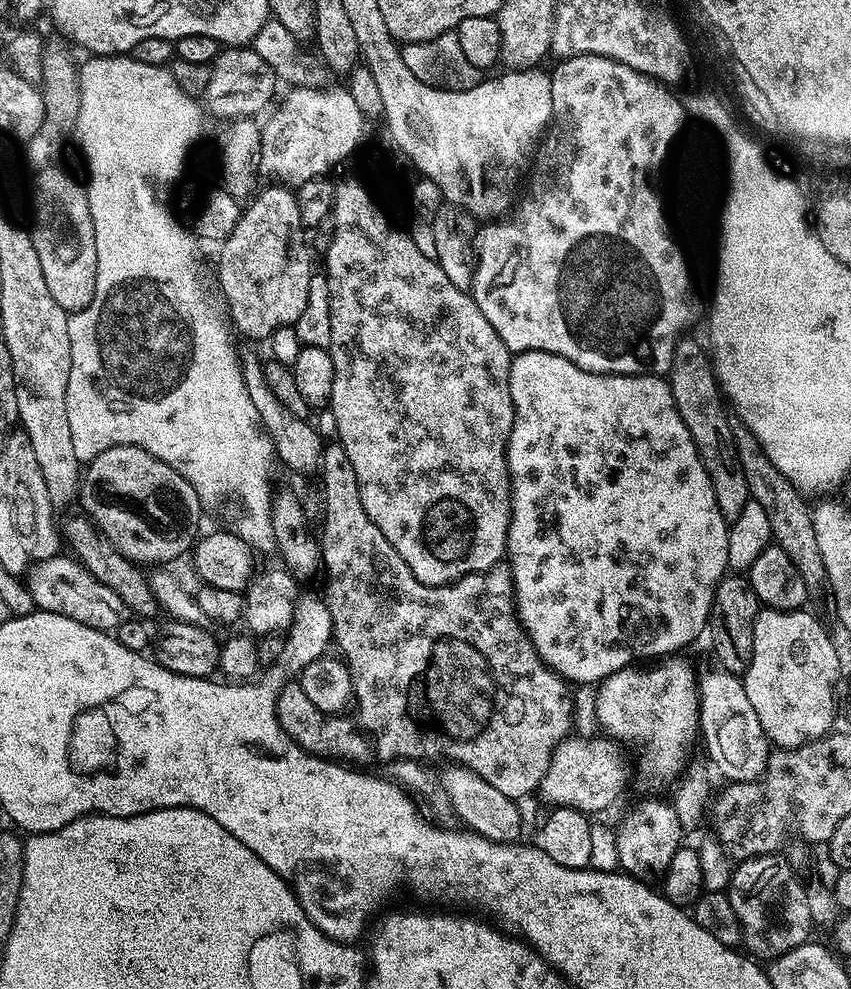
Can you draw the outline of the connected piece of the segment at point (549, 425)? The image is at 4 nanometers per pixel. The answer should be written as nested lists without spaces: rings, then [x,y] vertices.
[[[517,352],[513,355],[510,366],[510,398],[514,402],[514,426],[510,430],[510,438],[508,439],[508,476],[512,480],[512,521],[508,527],[506,560],[512,570],[512,587],[516,589],[516,605],[520,622],[527,629],[528,636],[531,637],[532,644],[536,647],[536,652],[544,659],[545,664],[555,669],[558,675],[573,685],[596,686],[610,674],[629,667],[635,661],[632,660],[635,656],[640,660],[646,659],[647,656],[668,658],[676,654],[679,648],[694,643],[703,632],[705,635],[710,624],[716,587],[729,571],[727,536],[730,524],[729,521],[725,520],[722,510],[718,510],[718,498],[714,498],[714,486],[710,482],[710,474],[706,474],[706,466],[694,446],[694,438],[690,438],[690,430],[686,430],[686,422],[682,422],[682,414],[678,414],[678,406],[674,402],[671,383],[664,376],[613,376],[607,372],[587,372],[574,362],[549,352]]]

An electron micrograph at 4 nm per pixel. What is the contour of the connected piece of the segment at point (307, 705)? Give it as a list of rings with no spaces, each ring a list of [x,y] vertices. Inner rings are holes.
[[[298,682],[287,684],[278,694],[276,717],[282,730],[286,730],[288,737],[315,756],[337,758],[346,762],[354,760],[358,764],[364,764],[368,759],[373,759],[372,745],[359,727],[351,719],[343,720],[345,718],[343,715],[318,710],[318,706],[314,706],[314,702],[310,702],[310,698],[306,698],[306,694]]]

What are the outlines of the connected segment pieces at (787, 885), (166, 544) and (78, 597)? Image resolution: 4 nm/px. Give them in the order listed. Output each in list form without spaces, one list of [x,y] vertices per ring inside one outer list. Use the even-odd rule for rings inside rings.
[[[784,854],[756,856],[752,860],[737,863],[726,891],[730,906],[734,906],[734,914],[738,914],[738,922],[742,922],[743,947],[749,948],[747,951],[753,957],[771,962],[776,957],[809,943],[812,904],[808,901],[808,892],[804,889],[803,882],[796,877],[791,862]]]
[[[114,446],[110,450],[102,450],[102,454],[98,454],[93,460],[87,461],[86,467],[82,472],[82,483],[78,493],[79,503],[84,503],[83,511],[87,513],[93,524],[106,534],[106,538],[110,538],[110,542],[114,542],[114,546],[118,551],[127,556],[129,560],[137,565],[156,564],[152,566],[164,566],[167,560],[176,560],[180,555],[187,553],[189,549],[195,545],[198,539],[198,531],[196,527],[200,524],[200,511],[202,505],[198,494],[194,490],[194,486],[190,482],[186,482],[186,478],[182,478],[182,474],[178,474],[178,470],[174,470],[170,466],[166,466],[166,462],[162,462],[158,458],[154,458],[154,454],[150,454],[146,450],[142,450],[138,446]]]
[[[57,554],[43,560],[30,574],[28,588],[32,591],[32,600],[41,612],[58,614],[62,618],[74,618],[82,626],[90,626],[99,632],[115,633],[118,626],[130,619],[130,610],[126,602],[106,582],[98,582],[90,570],[86,570],[79,560],[68,554]]]

